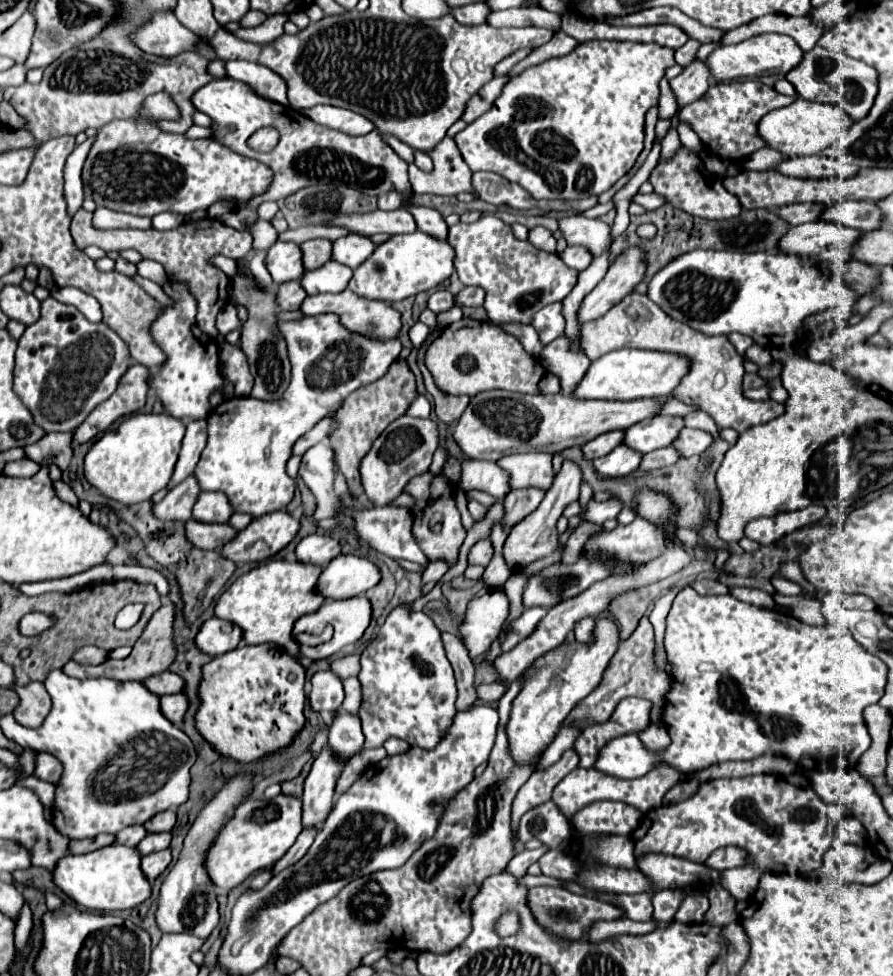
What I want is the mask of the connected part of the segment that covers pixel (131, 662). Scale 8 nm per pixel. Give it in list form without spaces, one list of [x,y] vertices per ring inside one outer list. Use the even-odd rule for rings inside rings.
[[[165,604],[153,614],[151,622],[147,624],[147,630],[141,634],[139,642],[133,646],[133,652],[129,654],[129,658],[125,658],[125,660],[111,660],[109,658],[99,666],[83,666],[83,664],[77,664],[77,662],[69,660],[65,664],[65,672],[67,672],[67,676],[75,676],[75,678],[81,678],[81,680],[95,678],[95,676],[109,676],[109,678],[115,678],[115,680],[145,680],[153,674],[161,674],[161,672],[169,670],[169,666],[177,658],[177,648],[175,648],[175,642],[173,642],[173,622],[175,622],[175,606]]]

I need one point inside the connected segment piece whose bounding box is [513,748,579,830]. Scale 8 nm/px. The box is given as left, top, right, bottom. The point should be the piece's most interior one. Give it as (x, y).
(538, 788)

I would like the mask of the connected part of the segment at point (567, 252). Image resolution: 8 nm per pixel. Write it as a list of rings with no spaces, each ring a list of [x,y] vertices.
[[[567,246],[563,252],[559,252],[559,258],[565,264],[569,264],[571,268],[575,268],[577,272],[585,270],[591,264],[591,260],[593,260],[591,252],[585,246]]]

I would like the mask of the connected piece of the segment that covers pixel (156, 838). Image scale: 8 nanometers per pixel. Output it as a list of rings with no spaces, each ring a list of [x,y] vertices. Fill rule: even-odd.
[[[161,832],[161,834],[147,834],[147,838],[143,838],[143,842],[137,848],[143,856],[147,856],[151,852],[169,848],[169,844],[171,844],[171,832]]]

